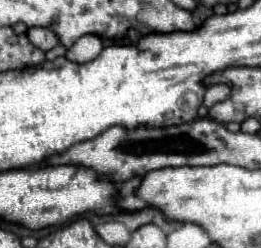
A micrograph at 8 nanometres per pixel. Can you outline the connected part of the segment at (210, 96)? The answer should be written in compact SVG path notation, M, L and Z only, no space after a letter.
M222 83L212 85L212 87L208 87L208 91L204 95L204 105L212 107L212 105L228 99L228 95L230 95L230 87L228 85L222 85Z

